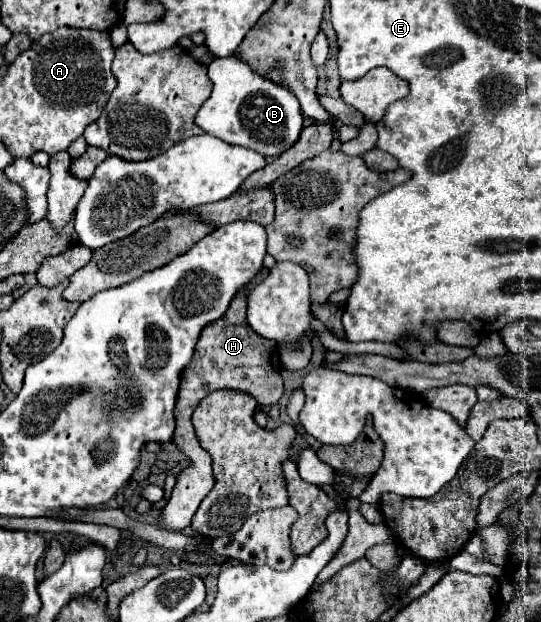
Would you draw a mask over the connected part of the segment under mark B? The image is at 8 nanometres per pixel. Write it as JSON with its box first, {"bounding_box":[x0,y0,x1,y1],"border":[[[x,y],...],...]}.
{"bounding_box":[194,56,302,158],"border":[[[234,56],[212,60],[208,78],[214,84],[212,96],[202,104],[194,118],[196,126],[200,126],[206,134],[228,144],[250,148],[266,158],[280,156],[288,150],[288,146],[292,146],[292,142],[296,142],[302,130],[302,110],[288,88],[254,74],[248,64]]]}

